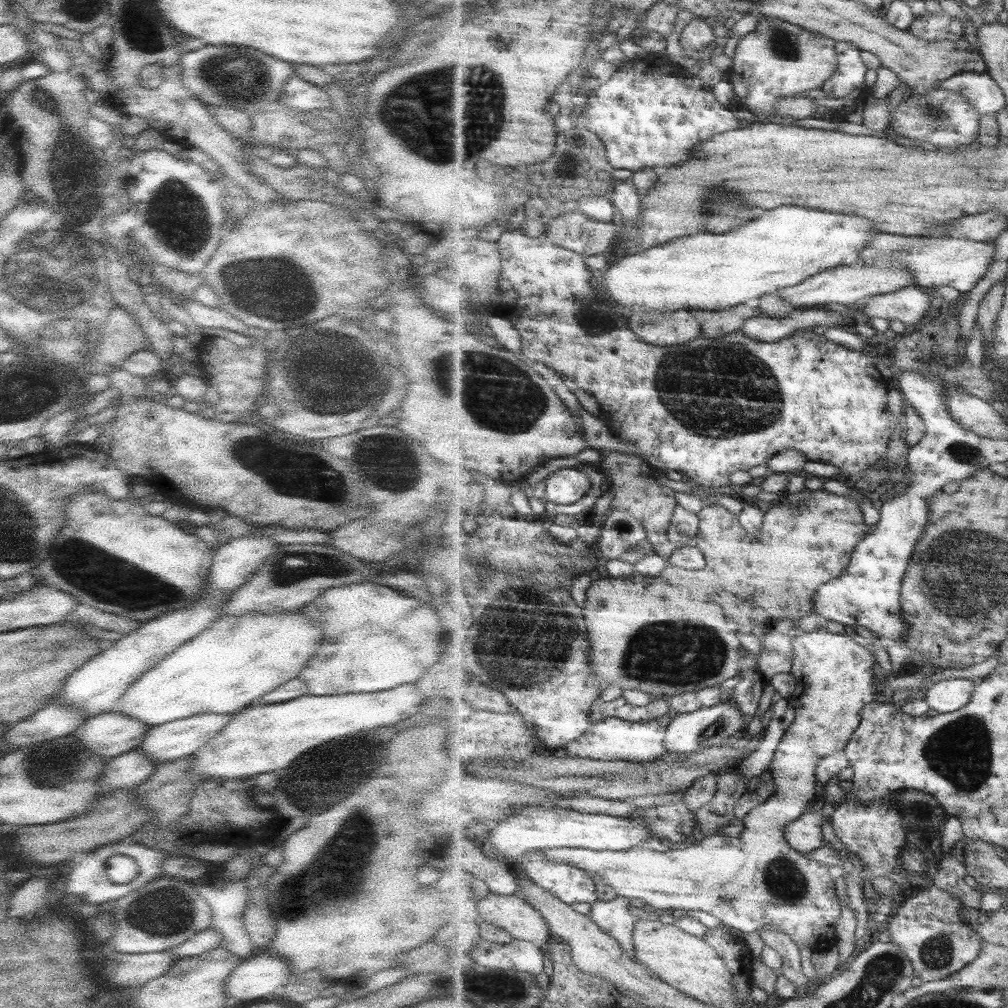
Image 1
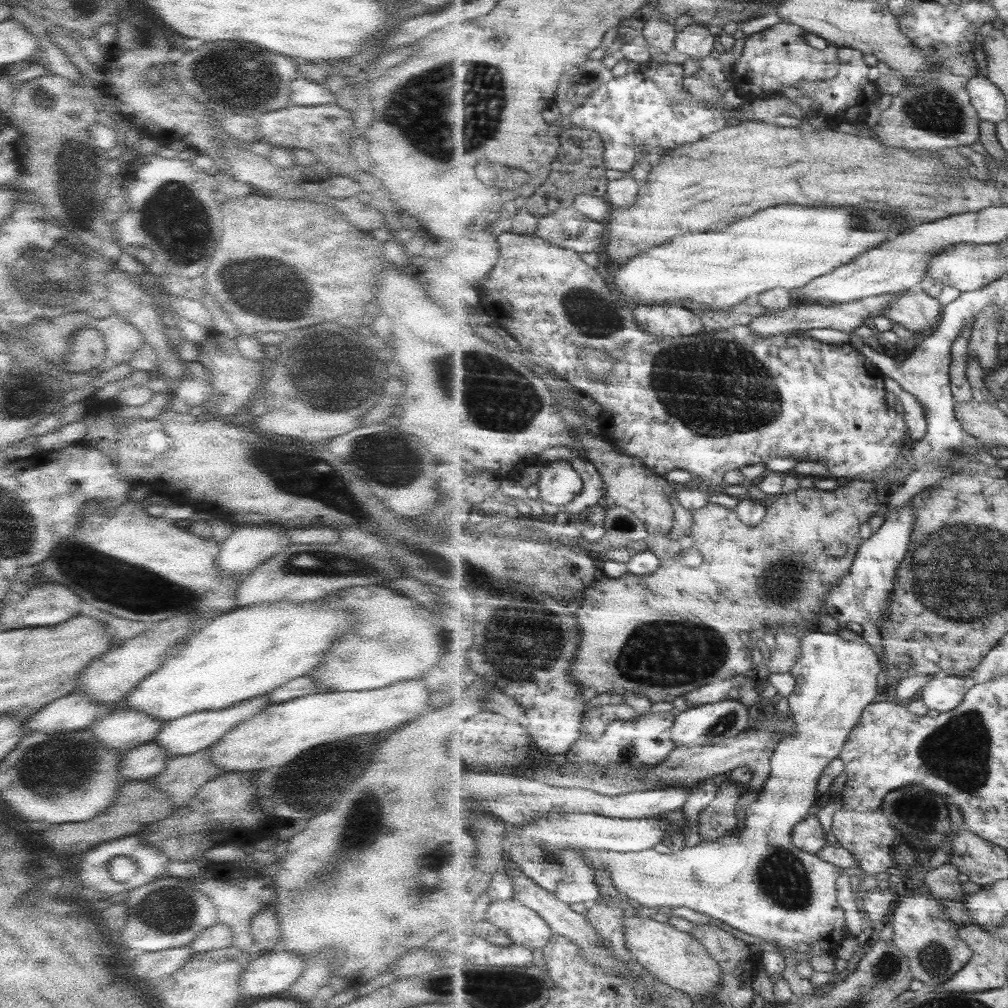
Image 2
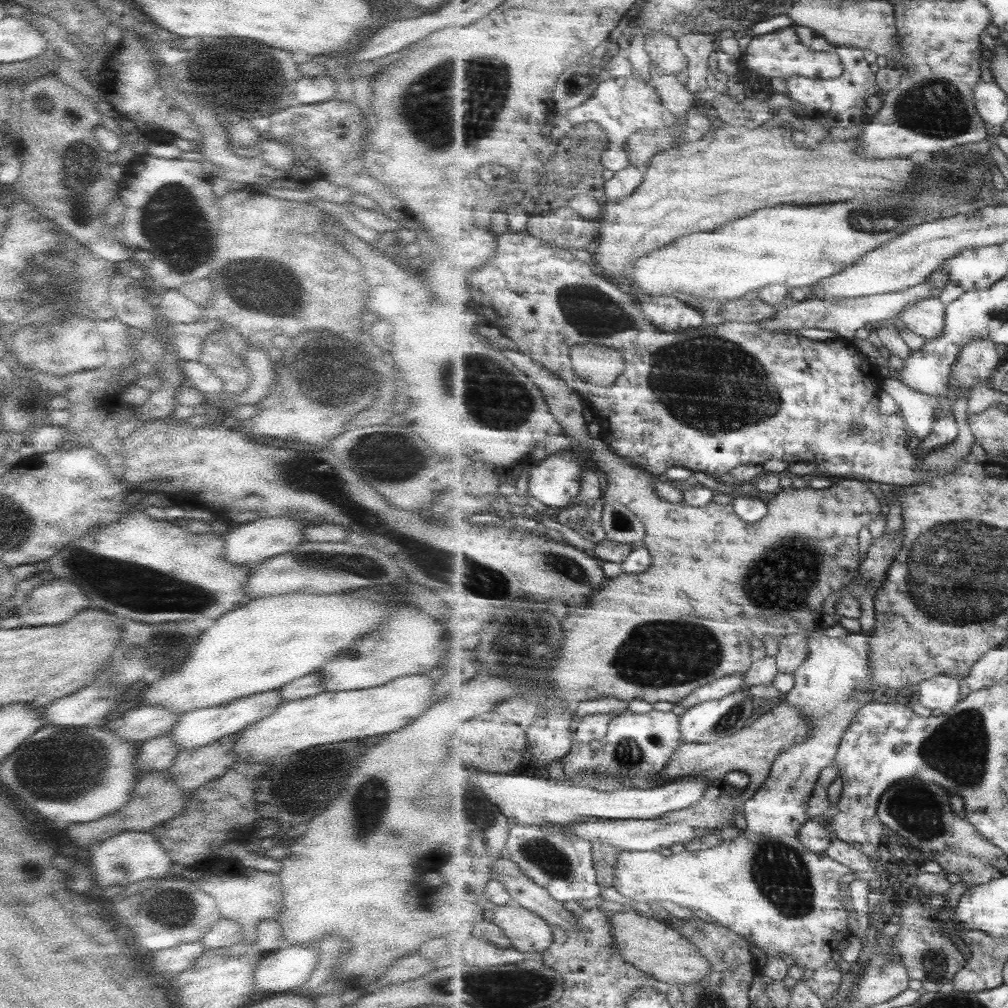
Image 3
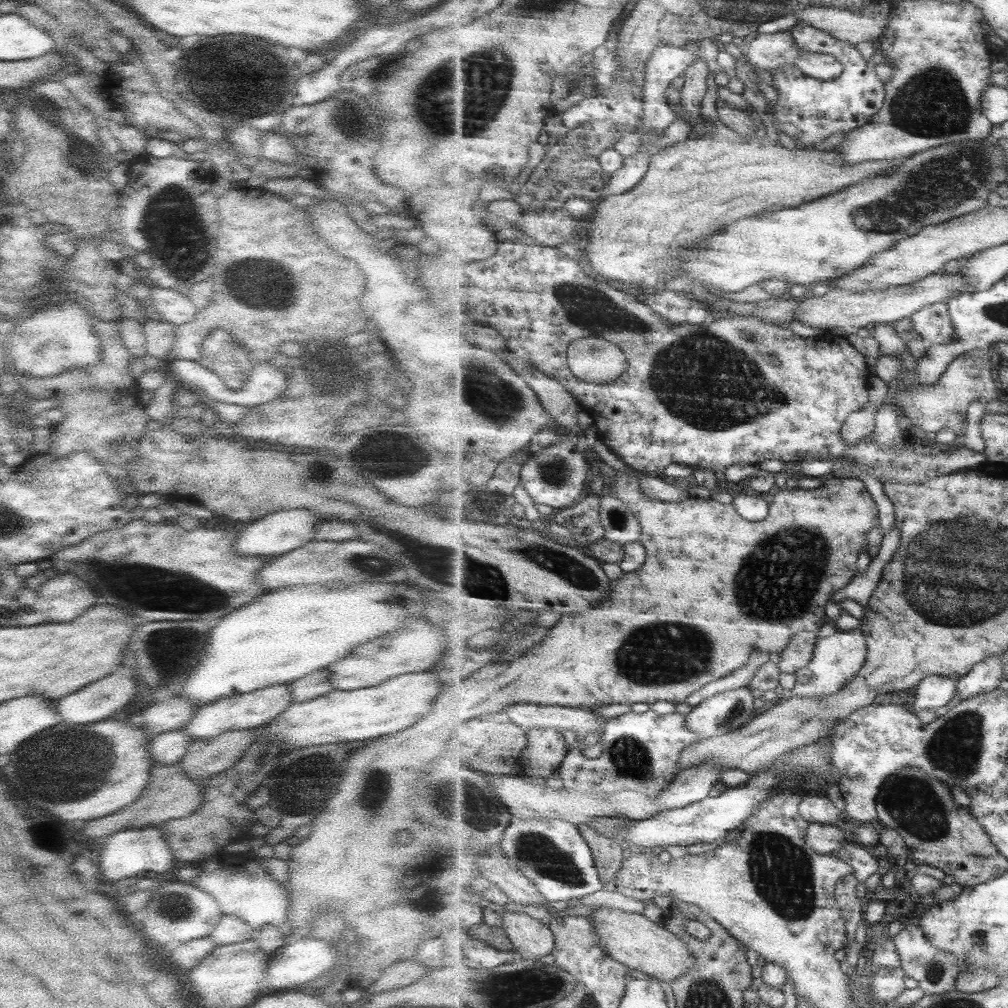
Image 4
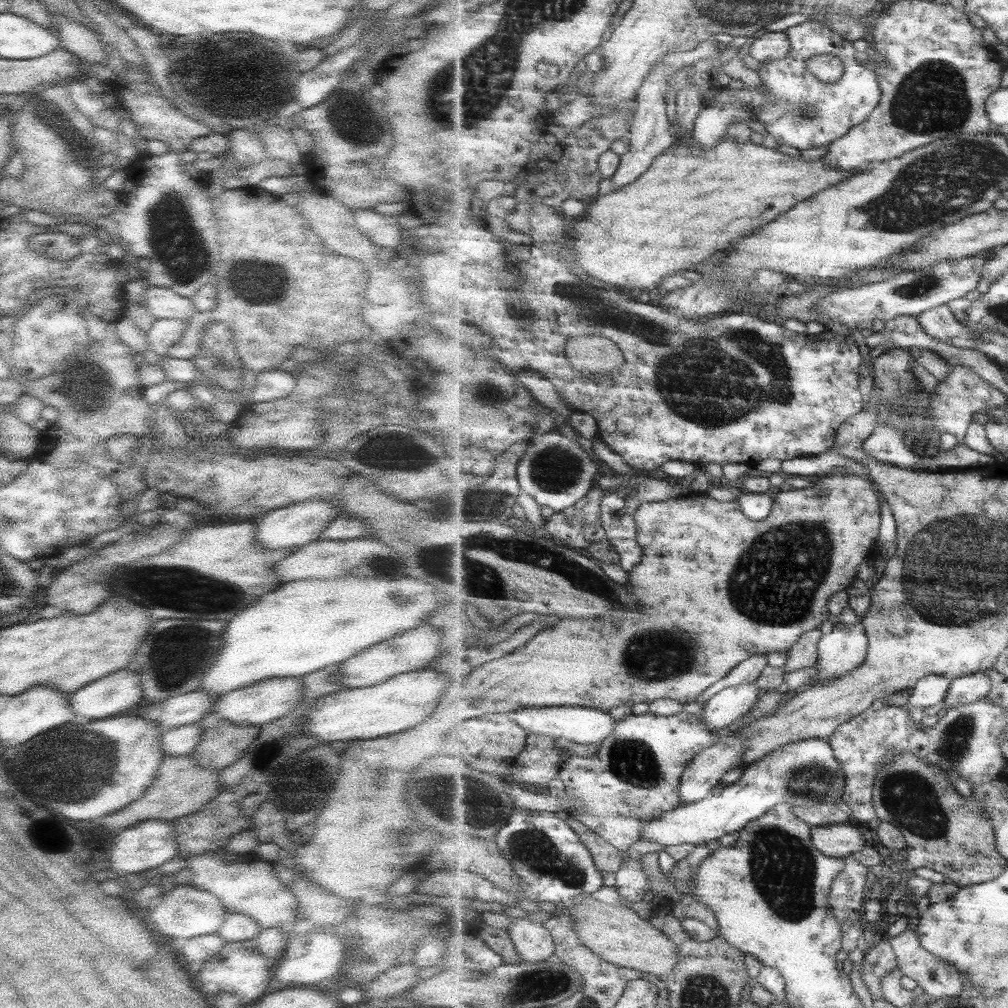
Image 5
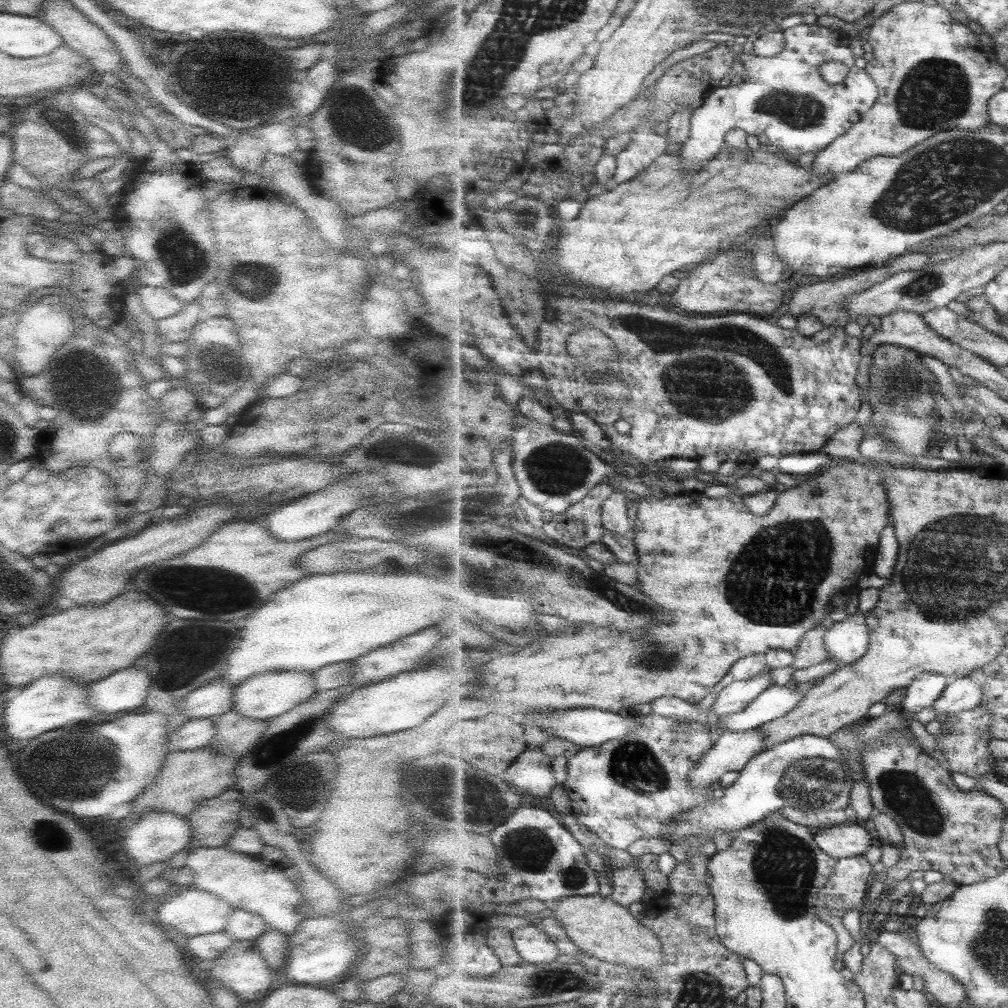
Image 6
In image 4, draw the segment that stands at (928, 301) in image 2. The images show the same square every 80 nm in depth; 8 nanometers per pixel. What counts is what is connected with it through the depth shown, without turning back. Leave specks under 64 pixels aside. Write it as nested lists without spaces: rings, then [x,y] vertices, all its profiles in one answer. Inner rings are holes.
[[[947,302],[926,306],[910,316],[910,319],[921,338],[929,345],[951,344],[956,340],[956,330],[950,317]]]

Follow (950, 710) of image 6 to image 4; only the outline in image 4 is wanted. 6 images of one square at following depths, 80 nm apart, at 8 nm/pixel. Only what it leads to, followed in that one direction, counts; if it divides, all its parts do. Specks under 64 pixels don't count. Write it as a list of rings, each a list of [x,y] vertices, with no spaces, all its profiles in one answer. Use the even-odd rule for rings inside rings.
[[[994,656],[976,664],[975,668],[966,674],[962,679],[957,680],[956,693],[960,700],[969,700],[980,694],[987,694],[995,691],[999,686],[1003,674],[1003,663],[1000,656]]]

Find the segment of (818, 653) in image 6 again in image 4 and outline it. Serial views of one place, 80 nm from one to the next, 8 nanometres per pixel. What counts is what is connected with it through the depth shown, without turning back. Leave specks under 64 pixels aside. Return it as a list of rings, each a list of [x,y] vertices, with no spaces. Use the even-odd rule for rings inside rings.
[[[801,632],[796,635],[781,652],[781,662],[778,667],[783,673],[796,674],[800,668],[806,667],[811,662],[817,640],[815,632]]]

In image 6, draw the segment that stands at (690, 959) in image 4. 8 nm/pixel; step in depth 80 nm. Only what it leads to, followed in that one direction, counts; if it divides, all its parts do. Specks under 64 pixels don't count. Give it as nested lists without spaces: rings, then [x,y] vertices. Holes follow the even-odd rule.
[[[599,894],[591,896],[574,896],[562,898],[550,904],[551,915],[563,925],[568,937],[589,956],[599,958],[599,961],[615,965],[624,965],[641,971],[663,964],[665,948],[654,929],[647,928],[641,920],[637,920],[622,904],[617,904],[610,896],[601,897]]]

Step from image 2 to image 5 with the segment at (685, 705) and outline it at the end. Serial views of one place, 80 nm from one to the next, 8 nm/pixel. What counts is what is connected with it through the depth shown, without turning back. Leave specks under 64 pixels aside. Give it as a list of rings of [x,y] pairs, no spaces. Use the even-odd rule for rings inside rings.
[[[750,655],[747,660],[739,663],[729,675],[719,680],[719,682],[710,686],[703,694],[696,700],[696,702],[707,702],[712,696],[718,694],[723,689],[739,686],[747,683],[755,683],[762,675],[763,669],[767,668],[767,655]]]

